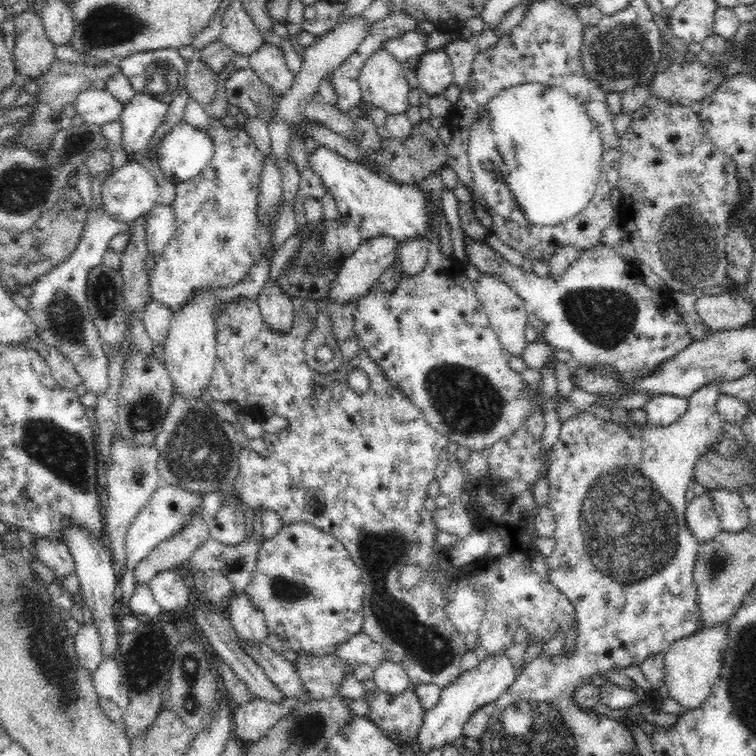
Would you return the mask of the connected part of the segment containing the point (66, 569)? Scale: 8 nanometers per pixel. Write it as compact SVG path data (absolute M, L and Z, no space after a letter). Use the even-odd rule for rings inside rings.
M40 537L34 541L37 558L52 569L56 576L64 578L70 573L75 573L73 556L61 540Z

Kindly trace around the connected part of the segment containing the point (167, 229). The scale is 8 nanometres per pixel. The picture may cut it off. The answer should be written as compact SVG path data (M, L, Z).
M156 204L145 216L145 243L149 259L161 253L176 232L176 215L171 205Z

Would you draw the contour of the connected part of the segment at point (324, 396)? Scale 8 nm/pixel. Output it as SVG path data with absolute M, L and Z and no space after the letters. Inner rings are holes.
M244 297L226 303L224 314L218 317L216 363L208 384L211 398L226 403L234 400L240 410L255 418L265 420L270 416L283 416L289 422L280 432L262 436L268 451L264 458L251 450L242 450L234 489L248 507L279 514L283 526L305 522L333 534L346 547L362 573L365 589L361 632L379 642L384 647L385 660L401 666L416 686L436 684L440 688L447 687L460 676L462 657L468 647L464 635L446 615L444 590L447 586L442 582L448 567L440 567L446 563L445 554L436 541L438 527L434 525L432 511L424 507L424 498L434 483L434 470L443 459L442 450L450 442L434 430L422 411L390 383L365 350L360 350L335 372L319 374L311 370L305 358L305 343L315 327L313 317L299 309L290 330L279 334L264 321L257 300ZM360 369L370 378L370 387L365 394L354 393L345 383L352 370ZM406 564L435 569L424 575L420 586L406 590L398 581L400 570Z

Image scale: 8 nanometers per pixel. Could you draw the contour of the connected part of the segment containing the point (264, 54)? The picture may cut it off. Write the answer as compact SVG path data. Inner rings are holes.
M265 42L249 56L249 66L266 85L276 91L276 100L291 87L295 77L284 61L283 50L278 45Z

